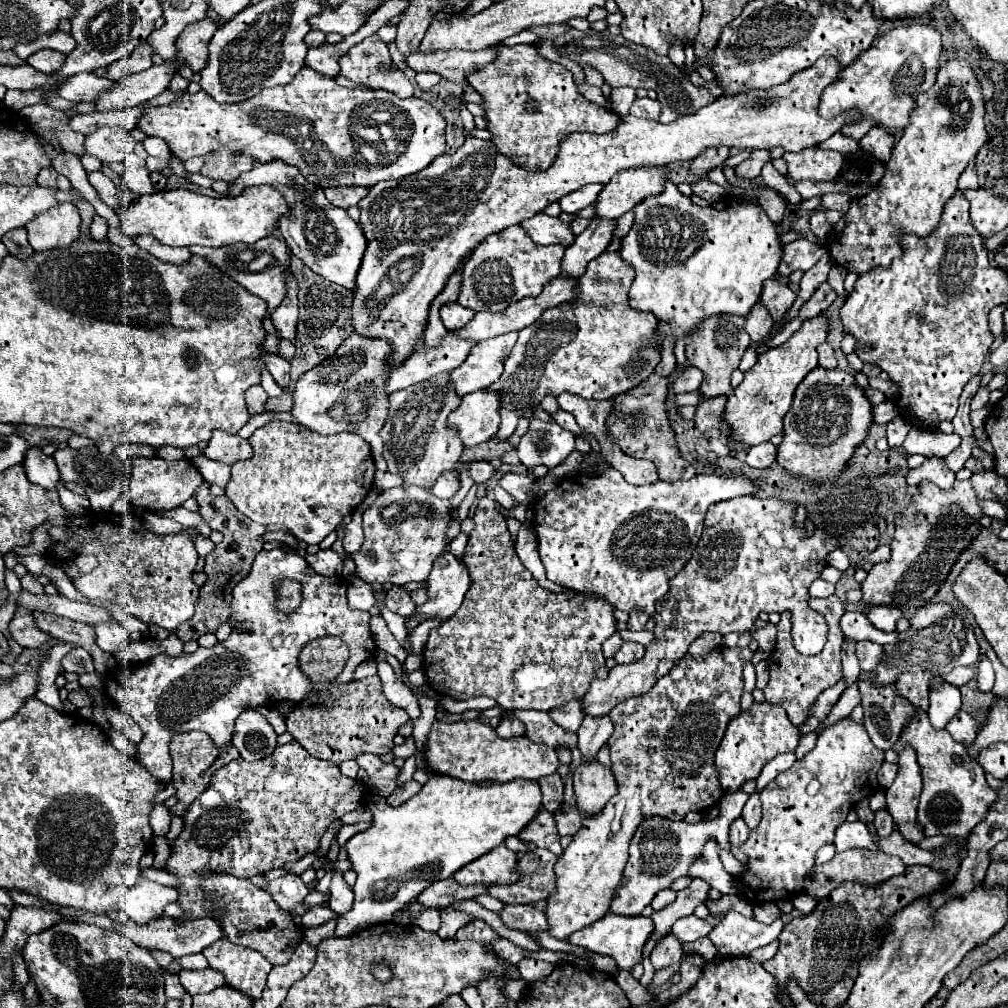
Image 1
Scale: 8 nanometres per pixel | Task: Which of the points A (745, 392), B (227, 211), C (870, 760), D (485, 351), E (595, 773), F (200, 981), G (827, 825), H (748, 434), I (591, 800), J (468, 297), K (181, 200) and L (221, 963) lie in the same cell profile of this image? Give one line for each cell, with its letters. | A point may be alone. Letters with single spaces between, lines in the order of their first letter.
A H
B K
C G
D
E I
F
J
L

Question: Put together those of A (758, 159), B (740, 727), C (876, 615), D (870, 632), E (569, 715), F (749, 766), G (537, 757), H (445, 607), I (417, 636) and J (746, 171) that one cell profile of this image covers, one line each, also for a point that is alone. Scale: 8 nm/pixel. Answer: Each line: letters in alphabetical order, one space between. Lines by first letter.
A J
B F
C
D
E
G
H
I

